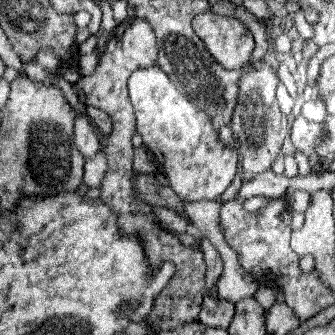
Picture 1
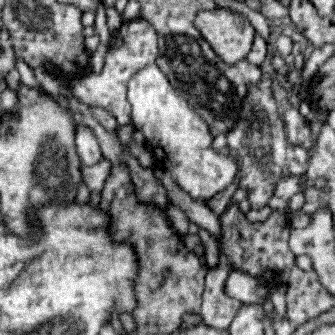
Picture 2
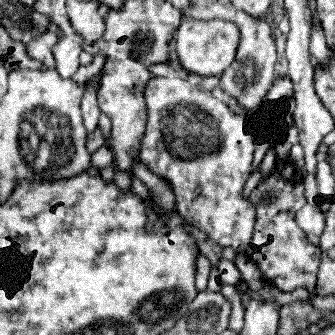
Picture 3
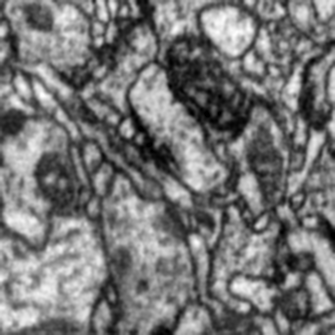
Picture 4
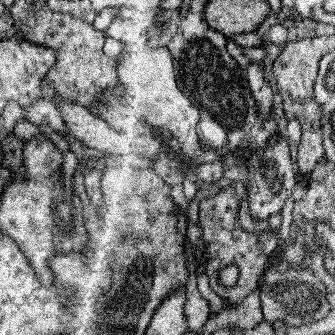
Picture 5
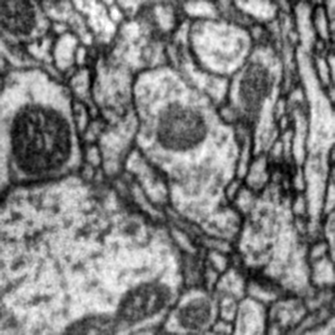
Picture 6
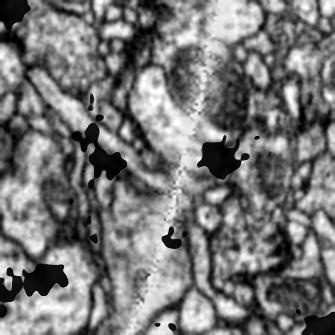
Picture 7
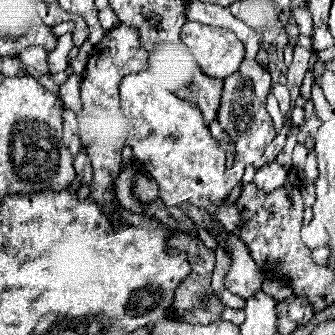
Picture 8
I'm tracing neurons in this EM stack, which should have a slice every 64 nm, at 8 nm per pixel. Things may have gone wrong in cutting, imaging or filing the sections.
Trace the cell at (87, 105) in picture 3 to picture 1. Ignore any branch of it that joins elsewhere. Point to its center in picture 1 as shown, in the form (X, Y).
(84, 135)

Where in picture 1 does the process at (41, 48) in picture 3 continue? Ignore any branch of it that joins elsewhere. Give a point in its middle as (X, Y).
(48, 62)

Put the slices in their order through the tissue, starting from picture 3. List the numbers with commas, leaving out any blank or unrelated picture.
3, 6, 8, 1, 2, 4, 7, 5

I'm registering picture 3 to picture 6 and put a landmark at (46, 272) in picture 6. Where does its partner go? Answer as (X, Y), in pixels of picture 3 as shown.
(54, 277)

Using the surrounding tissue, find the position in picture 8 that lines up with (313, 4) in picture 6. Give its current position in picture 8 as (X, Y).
(302, 9)

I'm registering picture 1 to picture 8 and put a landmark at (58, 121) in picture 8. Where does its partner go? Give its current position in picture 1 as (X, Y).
(69, 116)

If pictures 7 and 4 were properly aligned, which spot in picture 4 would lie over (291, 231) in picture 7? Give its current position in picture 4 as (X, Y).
(289, 237)

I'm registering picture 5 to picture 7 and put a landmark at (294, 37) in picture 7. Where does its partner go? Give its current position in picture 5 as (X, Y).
(293, 35)

